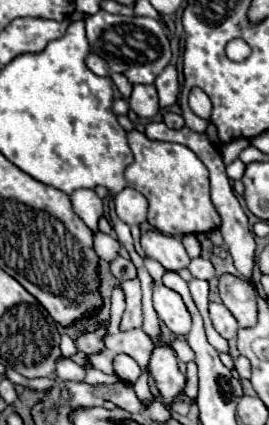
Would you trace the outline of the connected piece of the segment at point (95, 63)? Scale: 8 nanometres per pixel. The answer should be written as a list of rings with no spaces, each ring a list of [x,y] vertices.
[[[90,53],[88,59],[86,59],[86,65],[92,73],[96,75],[110,75],[110,69],[108,65],[104,65],[104,59],[102,57],[96,57],[96,53]]]

